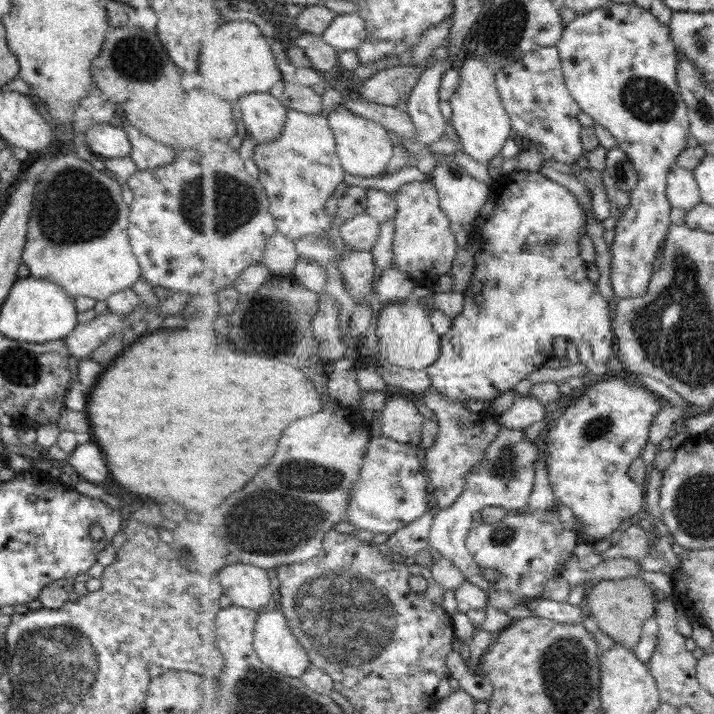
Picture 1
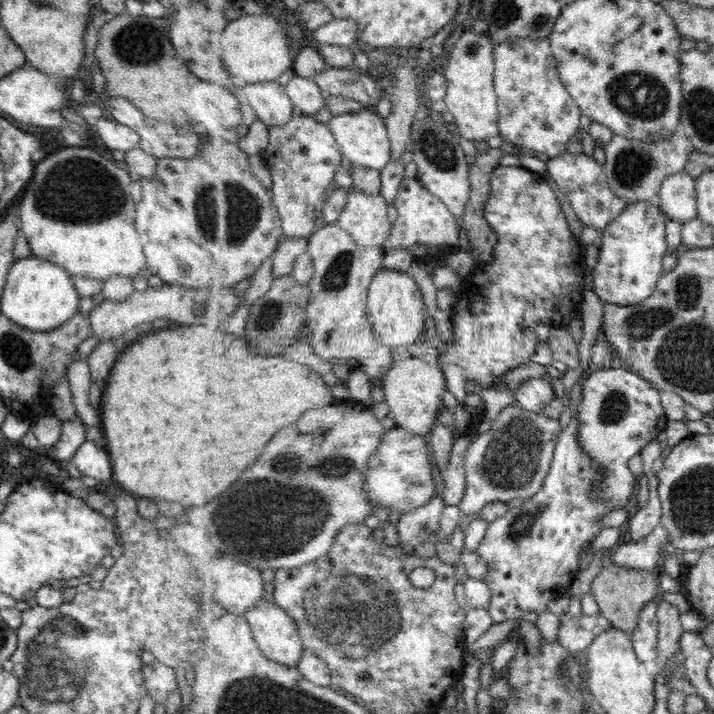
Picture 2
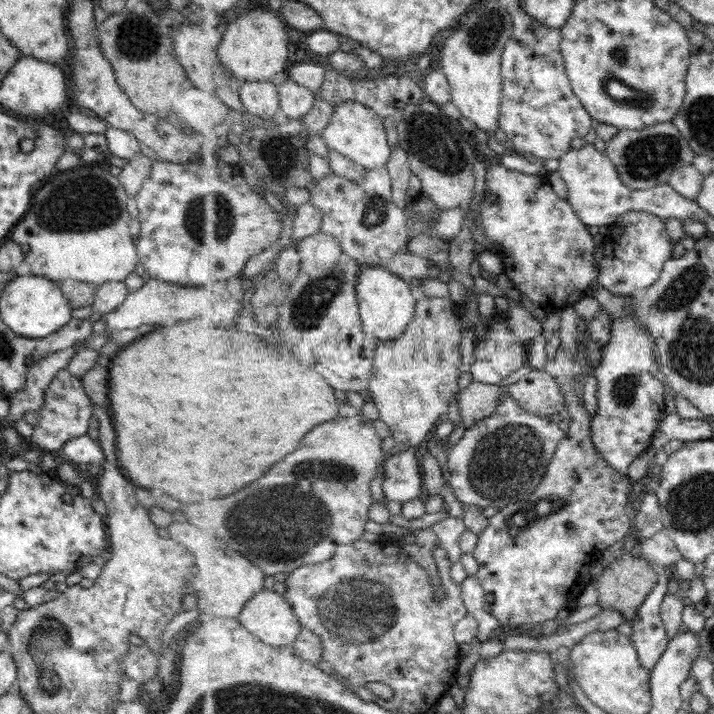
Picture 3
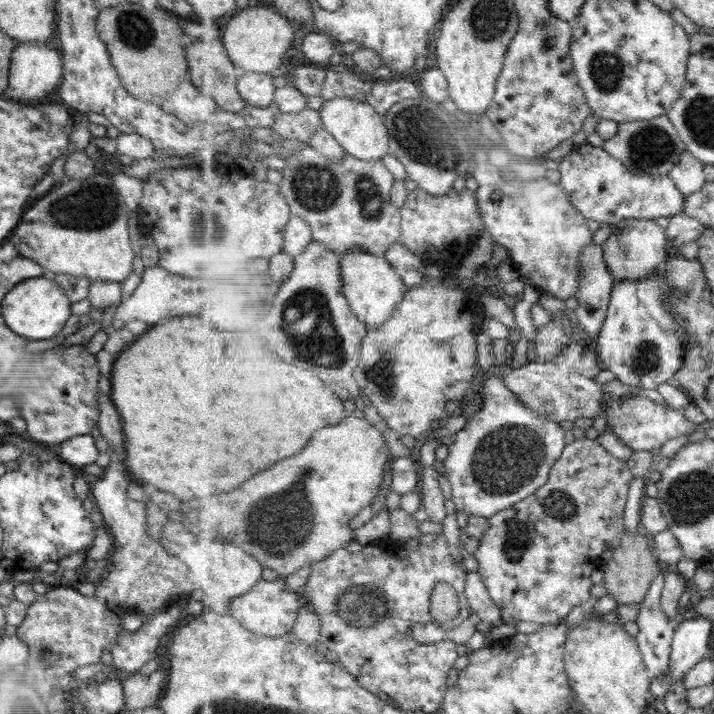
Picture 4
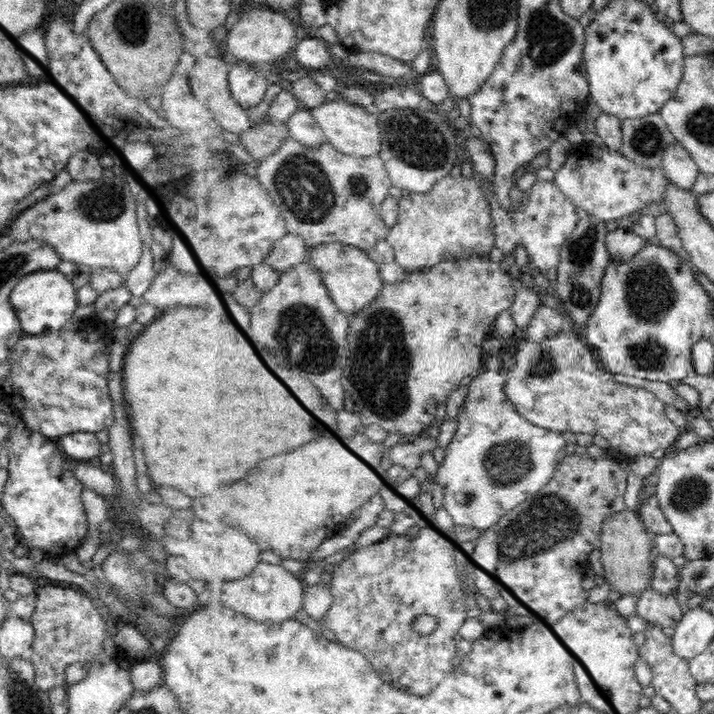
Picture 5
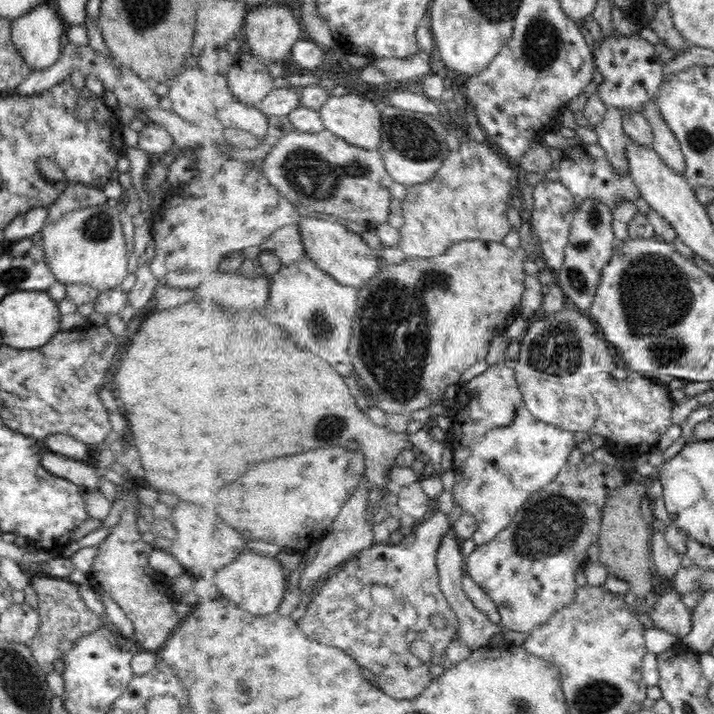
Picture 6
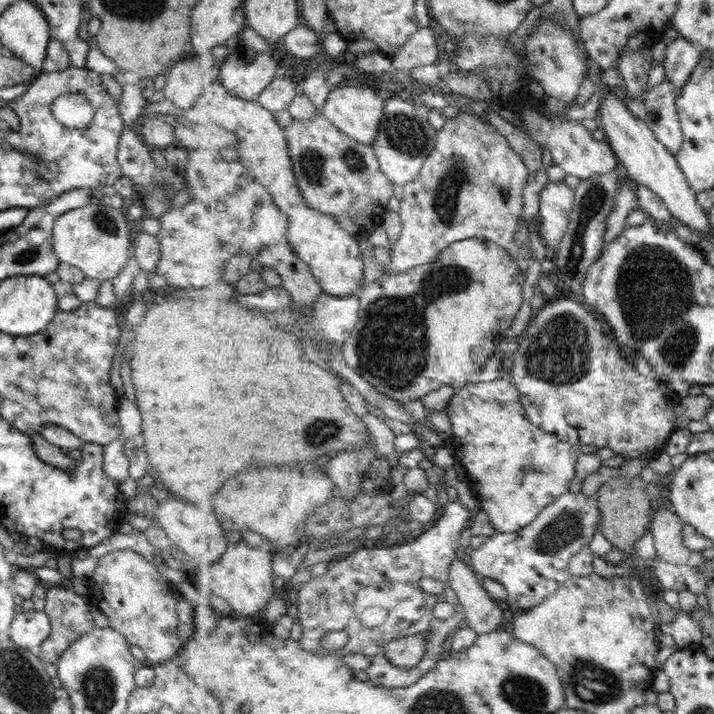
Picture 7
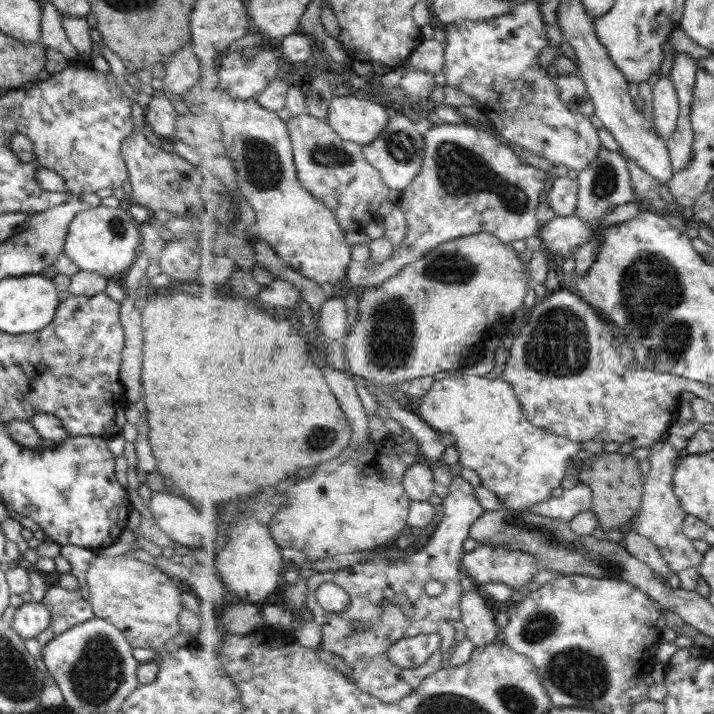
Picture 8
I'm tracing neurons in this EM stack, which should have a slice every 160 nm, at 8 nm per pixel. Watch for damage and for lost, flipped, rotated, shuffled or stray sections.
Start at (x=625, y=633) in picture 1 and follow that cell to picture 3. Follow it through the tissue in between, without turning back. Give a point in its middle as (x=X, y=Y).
(x=623, y=587)

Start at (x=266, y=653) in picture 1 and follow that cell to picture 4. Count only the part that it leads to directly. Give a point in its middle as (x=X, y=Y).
(x=271, y=610)

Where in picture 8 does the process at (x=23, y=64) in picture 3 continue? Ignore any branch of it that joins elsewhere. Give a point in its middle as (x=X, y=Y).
(x=17, y=15)

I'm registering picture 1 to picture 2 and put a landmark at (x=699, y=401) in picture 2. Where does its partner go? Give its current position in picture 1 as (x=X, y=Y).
(x=702, y=401)

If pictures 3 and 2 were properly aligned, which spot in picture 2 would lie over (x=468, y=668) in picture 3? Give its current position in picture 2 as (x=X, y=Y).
(x=473, y=669)

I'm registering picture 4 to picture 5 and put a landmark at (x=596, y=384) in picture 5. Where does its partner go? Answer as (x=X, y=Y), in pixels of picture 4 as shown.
(x=600, y=381)

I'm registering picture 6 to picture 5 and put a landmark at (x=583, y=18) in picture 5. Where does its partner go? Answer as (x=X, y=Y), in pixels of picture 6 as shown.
(x=575, y=20)

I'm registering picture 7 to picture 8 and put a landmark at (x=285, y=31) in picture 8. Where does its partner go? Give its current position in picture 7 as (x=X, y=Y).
(x=283, y=27)

